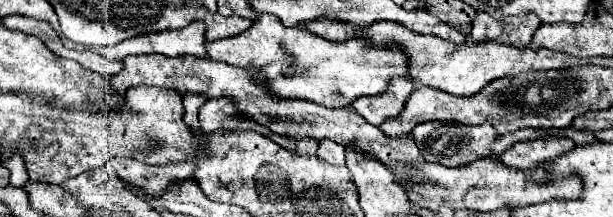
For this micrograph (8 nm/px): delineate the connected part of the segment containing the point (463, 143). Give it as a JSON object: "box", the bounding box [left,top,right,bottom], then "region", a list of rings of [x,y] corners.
{"box":[412,121,554,167],"region":[[[428,121],[428,123],[420,123],[418,127],[414,127],[412,135],[418,143],[418,147],[422,147],[422,155],[426,161],[434,161],[446,167],[462,167],[472,163],[474,159],[480,157],[490,157],[494,153],[504,153],[506,149],[514,147],[518,141],[534,141],[534,139],[542,139],[546,135],[552,135],[554,129],[534,129],[534,127],[524,127],[520,131],[514,133],[506,133],[506,135],[498,135],[494,131],[494,127],[490,127],[490,123],[482,123],[482,125],[462,125],[462,123],[440,123],[440,121]]]}

